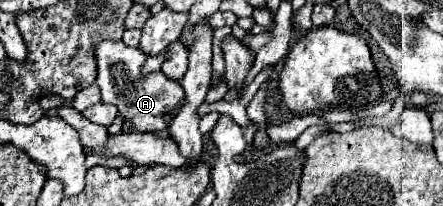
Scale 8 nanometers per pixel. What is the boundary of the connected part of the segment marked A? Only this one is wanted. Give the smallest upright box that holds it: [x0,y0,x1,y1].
[95,41,185,133]

